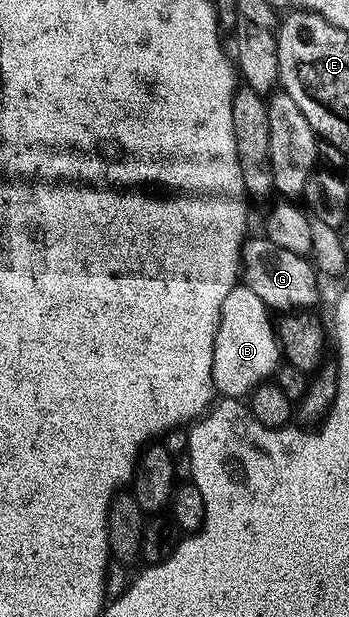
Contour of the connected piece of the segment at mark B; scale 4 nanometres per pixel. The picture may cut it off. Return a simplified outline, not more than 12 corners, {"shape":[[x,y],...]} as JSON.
{"shape":[[244,285],[213,334],[218,396],[241,399],[282,362],[274,320]]}

